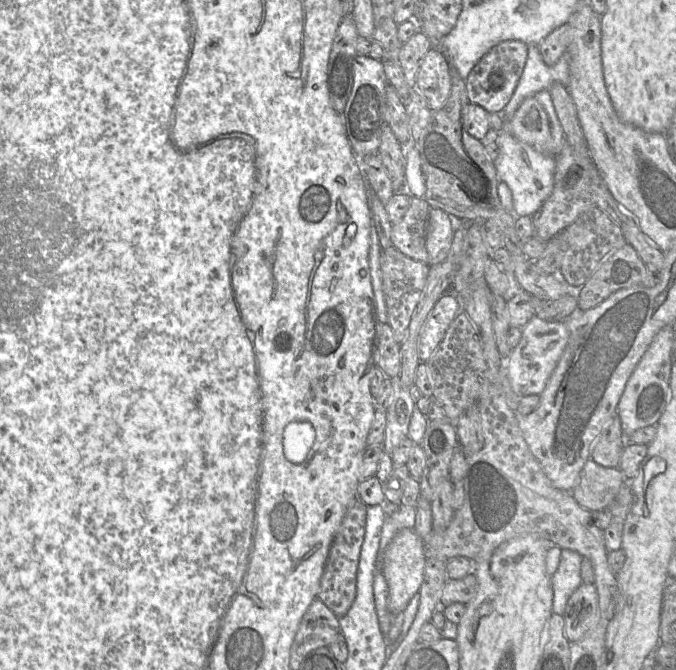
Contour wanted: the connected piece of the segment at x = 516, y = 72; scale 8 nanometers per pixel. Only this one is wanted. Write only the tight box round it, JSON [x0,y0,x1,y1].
[466,40,528,115]

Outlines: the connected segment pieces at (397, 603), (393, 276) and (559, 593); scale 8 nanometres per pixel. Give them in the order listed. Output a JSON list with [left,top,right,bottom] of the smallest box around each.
[[382,529,425,616],[380,247,430,345],[551,549,583,615]]

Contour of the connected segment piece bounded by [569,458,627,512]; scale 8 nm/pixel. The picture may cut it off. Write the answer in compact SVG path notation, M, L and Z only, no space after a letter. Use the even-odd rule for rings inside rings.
M590 458L580 472L578 482L569 493L581 507L596 512L613 503L626 481L618 467L604 467Z

